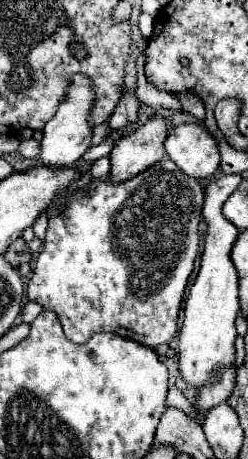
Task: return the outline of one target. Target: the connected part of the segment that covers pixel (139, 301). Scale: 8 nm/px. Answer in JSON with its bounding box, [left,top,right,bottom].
[26,159,204,347]

